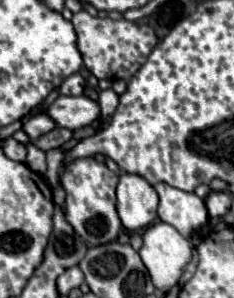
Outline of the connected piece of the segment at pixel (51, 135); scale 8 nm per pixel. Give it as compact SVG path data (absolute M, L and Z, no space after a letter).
M54 127L54 131L48 131L46 135L38 137L36 141L32 141L32 145L36 145L42 151L48 151L48 149L56 149L56 147L66 145L70 141L70 137L72 137L72 131L70 129Z

